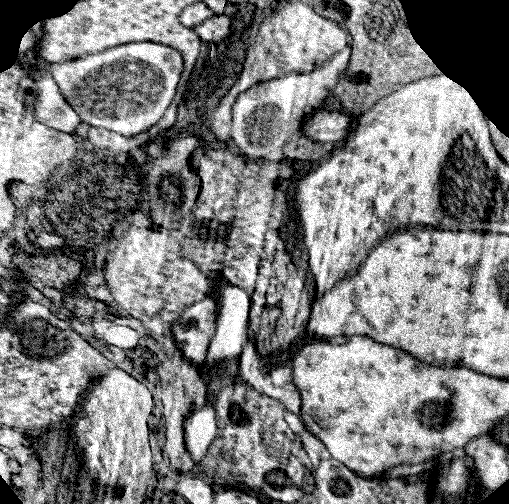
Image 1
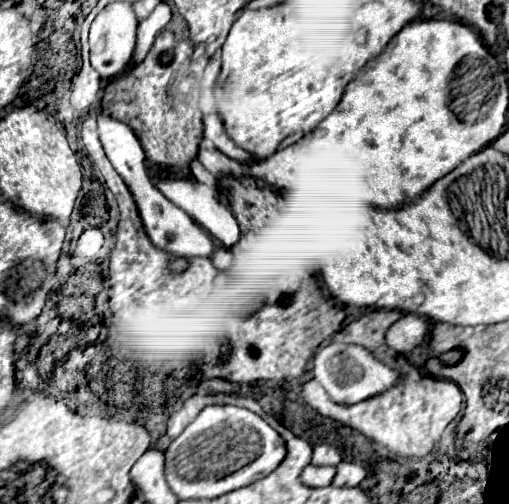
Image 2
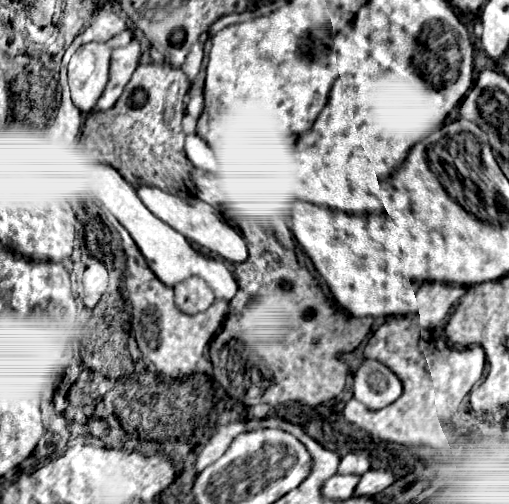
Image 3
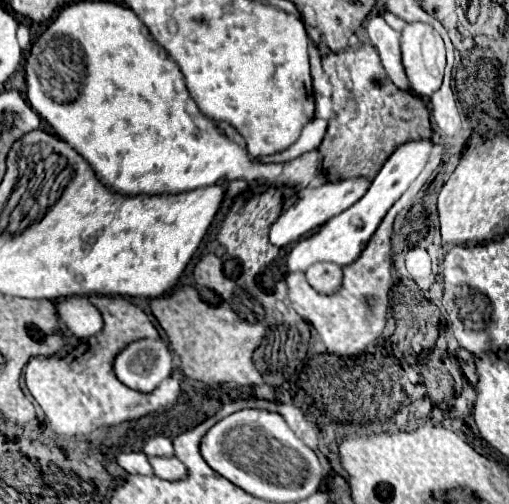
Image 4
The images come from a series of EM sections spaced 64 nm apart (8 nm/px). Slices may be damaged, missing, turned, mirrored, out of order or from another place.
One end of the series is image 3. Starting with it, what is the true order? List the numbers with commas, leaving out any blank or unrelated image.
3, 4, 2, 1

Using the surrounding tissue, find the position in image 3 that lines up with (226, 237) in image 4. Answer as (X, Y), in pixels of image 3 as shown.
(287, 253)

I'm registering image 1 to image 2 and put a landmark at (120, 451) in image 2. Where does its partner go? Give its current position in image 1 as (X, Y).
(37, 141)

